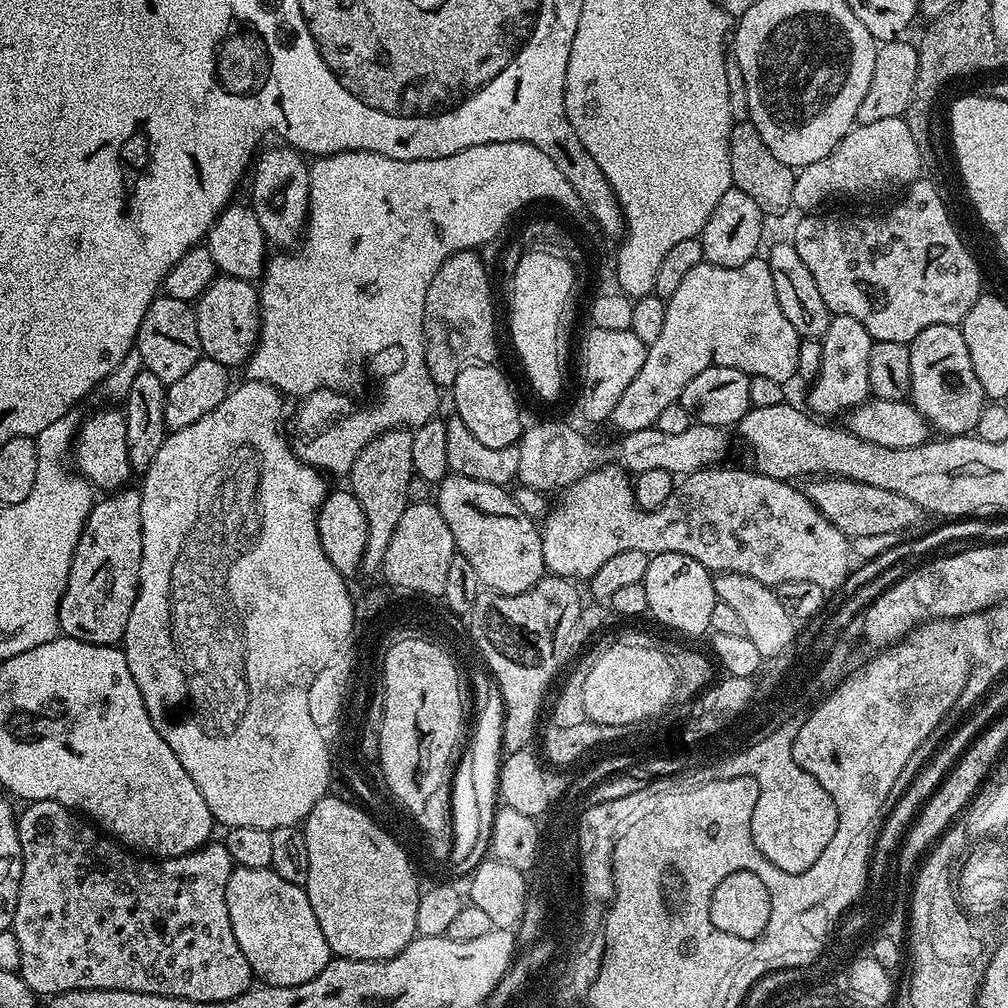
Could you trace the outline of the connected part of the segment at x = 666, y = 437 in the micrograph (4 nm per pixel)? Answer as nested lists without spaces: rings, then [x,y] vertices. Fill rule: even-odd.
[[[544,420],[528,427],[521,433],[517,443],[519,450],[517,481],[521,487],[534,489],[545,494],[569,488],[574,481],[586,474],[613,463],[629,474],[642,470],[666,470],[683,478],[701,468],[719,465],[728,456],[729,433],[718,426],[692,423],[683,434],[662,434],[656,427],[625,432],[612,450],[602,448],[575,432],[560,420]],[[556,488],[556,489],[555,489]]]

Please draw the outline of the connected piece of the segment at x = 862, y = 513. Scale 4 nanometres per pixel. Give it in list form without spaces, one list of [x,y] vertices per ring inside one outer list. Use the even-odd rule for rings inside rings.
[[[816,478],[807,485],[810,502],[842,534],[849,538],[855,536],[888,536],[892,528],[904,528],[908,524],[910,501],[893,492],[883,492],[878,486],[863,484],[857,480],[843,478]]]

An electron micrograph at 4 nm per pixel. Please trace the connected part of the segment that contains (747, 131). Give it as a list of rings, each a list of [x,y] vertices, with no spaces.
[[[744,118],[741,124],[740,121],[733,123],[728,149],[733,185],[742,190],[742,194],[747,194],[758,205],[758,210],[764,212],[765,217],[784,216],[793,211],[796,172],[790,166],[786,166],[786,162],[778,162],[778,158],[774,158],[770,146],[762,142],[762,134],[758,134],[751,119]]]

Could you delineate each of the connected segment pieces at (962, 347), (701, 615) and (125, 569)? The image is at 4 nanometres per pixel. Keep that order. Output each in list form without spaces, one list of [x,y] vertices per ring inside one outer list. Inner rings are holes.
[[[955,324],[930,326],[910,345],[910,403],[924,415],[933,429],[945,437],[962,436],[975,429],[986,397],[974,374],[966,338]]]
[[[658,552],[646,566],[643,586],[646,590],[648,612],[660,624],[685,632],[688,636],[700,636],[710,629],[710,613],[716,605],[716,591],[712,585],[714,576],[694,558],[677,552]]]
[[[132,486],[125,487],[123,490],[113,491],[105,500],[97,499],[93,503],[90,514],[84,523],[82,534],[78,538],[78,546],[72,555],[70,562],[70,574],[68,581],[64,587],[64,593],[60,599],[60,609],[58,610],[58,618],[60,619],[60,632],[63,635],[81,640],[82,642],[90,642],[91,644],[110,644],[113,646],[119,645],[124,639],[124,631],[126,630],[126,622],[130,622],[130,610],[136,601],[136,592],[140,588],[140,567],[142,566],[142,498],[139,491]]]

